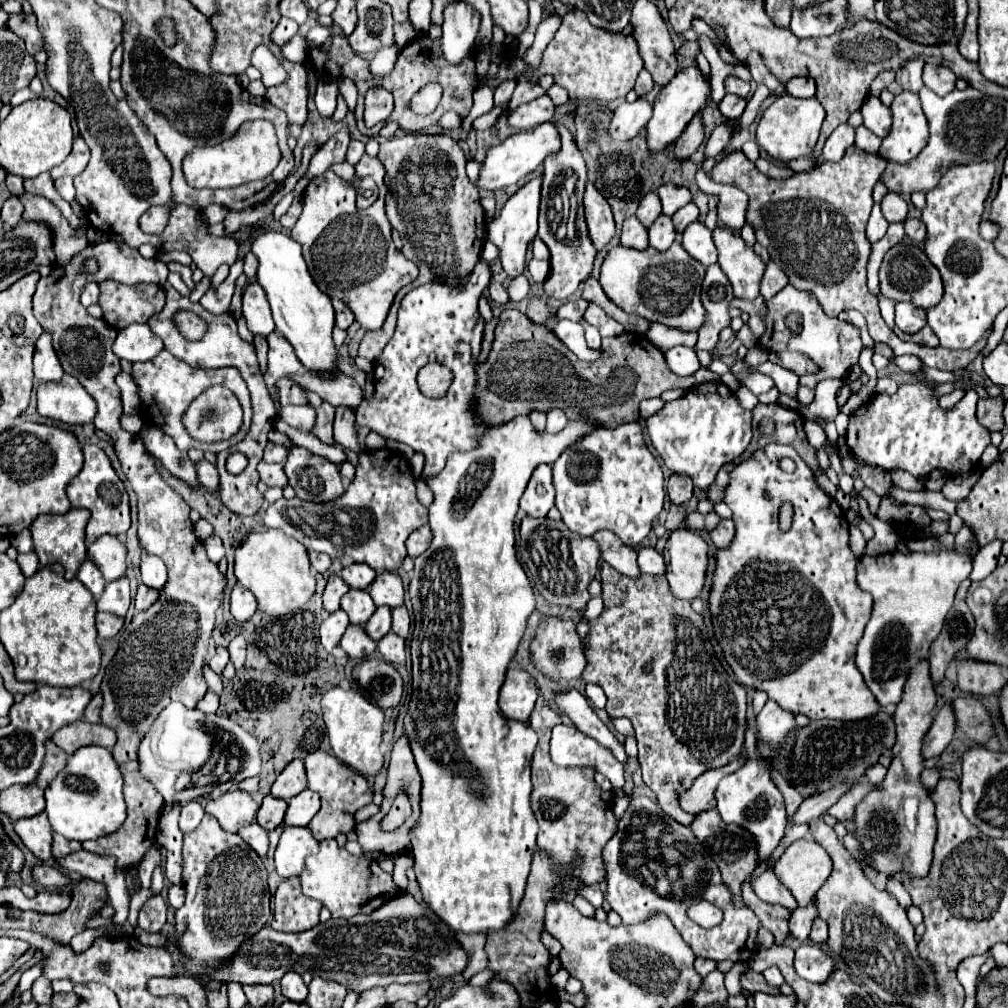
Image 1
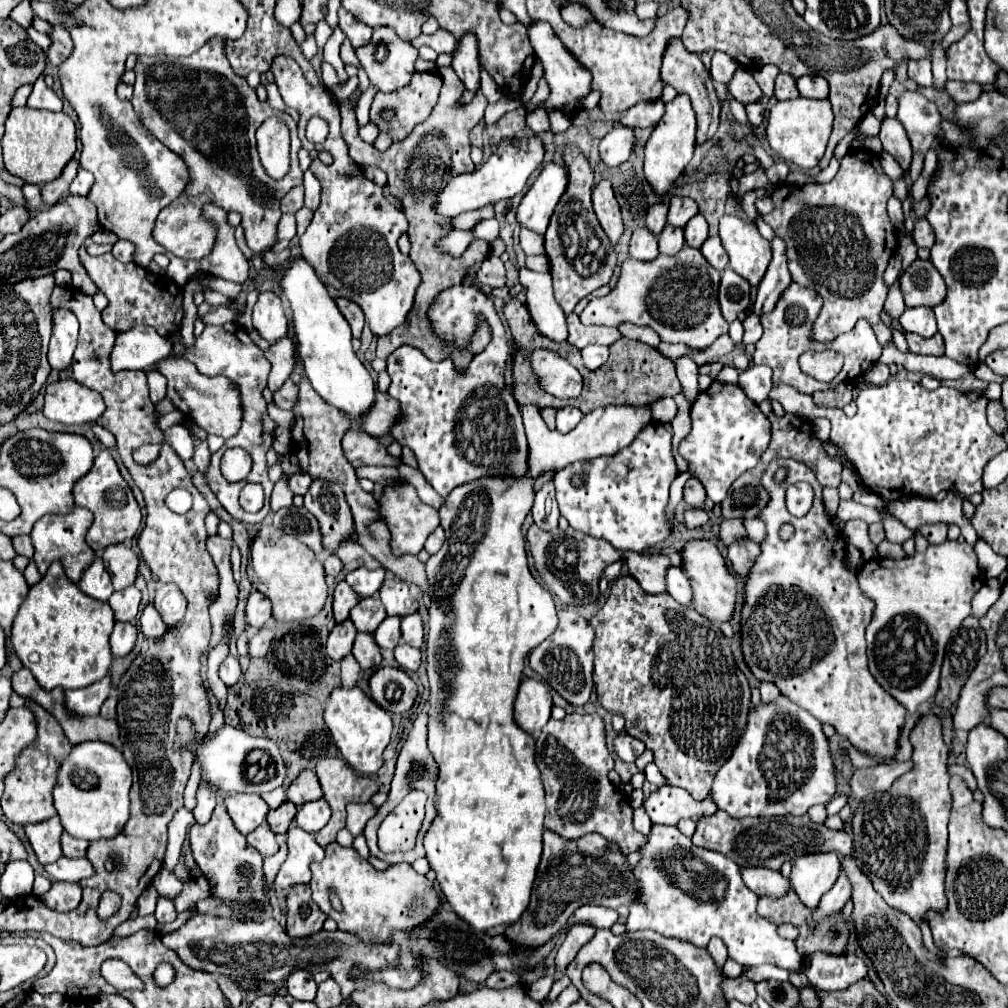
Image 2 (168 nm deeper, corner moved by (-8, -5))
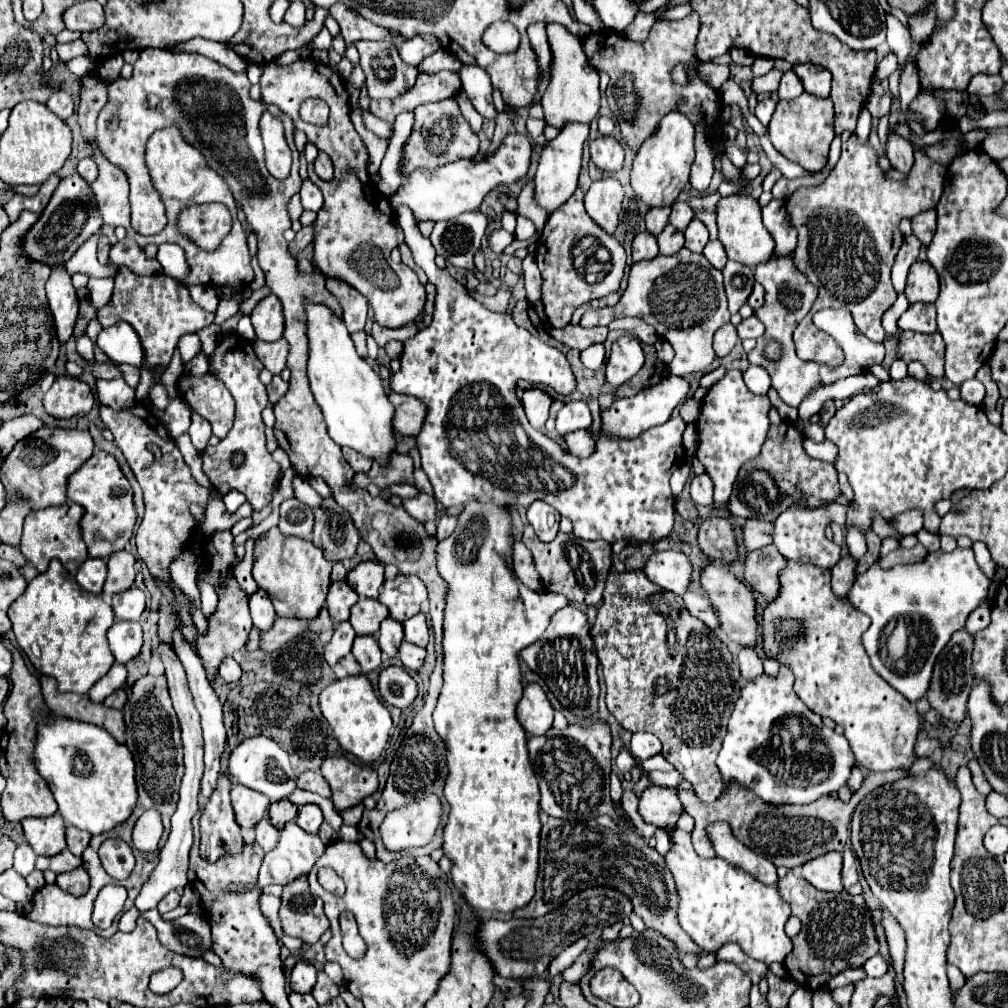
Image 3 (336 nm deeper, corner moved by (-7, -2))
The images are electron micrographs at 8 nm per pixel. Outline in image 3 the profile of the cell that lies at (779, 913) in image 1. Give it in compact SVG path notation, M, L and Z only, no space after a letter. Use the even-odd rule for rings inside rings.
M789 871L777 881L779 895L789 903L791 915L803 921L803 929L793 937L793 953L785 959L785 969L791 979L797 981L807 991L823 987L833 975L849 967L861 967L869 957L877 953L877 941L873 935L873 925L865 901L861 895L851 897L847 891L823 893L815 891L805 879Z

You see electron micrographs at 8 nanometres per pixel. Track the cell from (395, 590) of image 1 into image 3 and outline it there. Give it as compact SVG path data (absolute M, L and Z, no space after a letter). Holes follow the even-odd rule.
M397 575L395 579L385 581L379 593L379 601L389 609L389 615L401 623L417 615L425 599L427 599L425 585L413 575L409 577Z

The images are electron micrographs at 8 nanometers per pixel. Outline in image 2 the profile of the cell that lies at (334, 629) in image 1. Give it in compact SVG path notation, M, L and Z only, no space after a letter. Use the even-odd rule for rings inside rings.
M344 620L344 622L336 624L336 628L328 636L328 644L326 644L328 656L336 662L340 662L344 656L348 656L352 650L352 644L354 644L354 636L356 636L356 628L354 628L352 620Z

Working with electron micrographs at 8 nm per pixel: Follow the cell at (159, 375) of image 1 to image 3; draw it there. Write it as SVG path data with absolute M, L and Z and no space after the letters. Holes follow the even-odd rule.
M187 373L179 381L179 391L183 397L187 395L189 407L211 423L213 435L223 439L231 429L235 415L235 401L231 399L227 387L223 387L223 383L209 373L201 377Z

